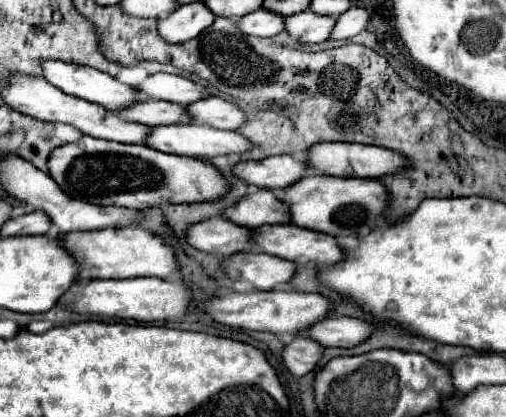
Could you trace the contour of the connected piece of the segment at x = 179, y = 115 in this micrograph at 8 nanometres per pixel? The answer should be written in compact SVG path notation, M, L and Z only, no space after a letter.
M144 100L128 110L120 110L126 120L140 122L146 126L168 126L168 124L188 124L190 114L184 106L164 102L164 100Z

